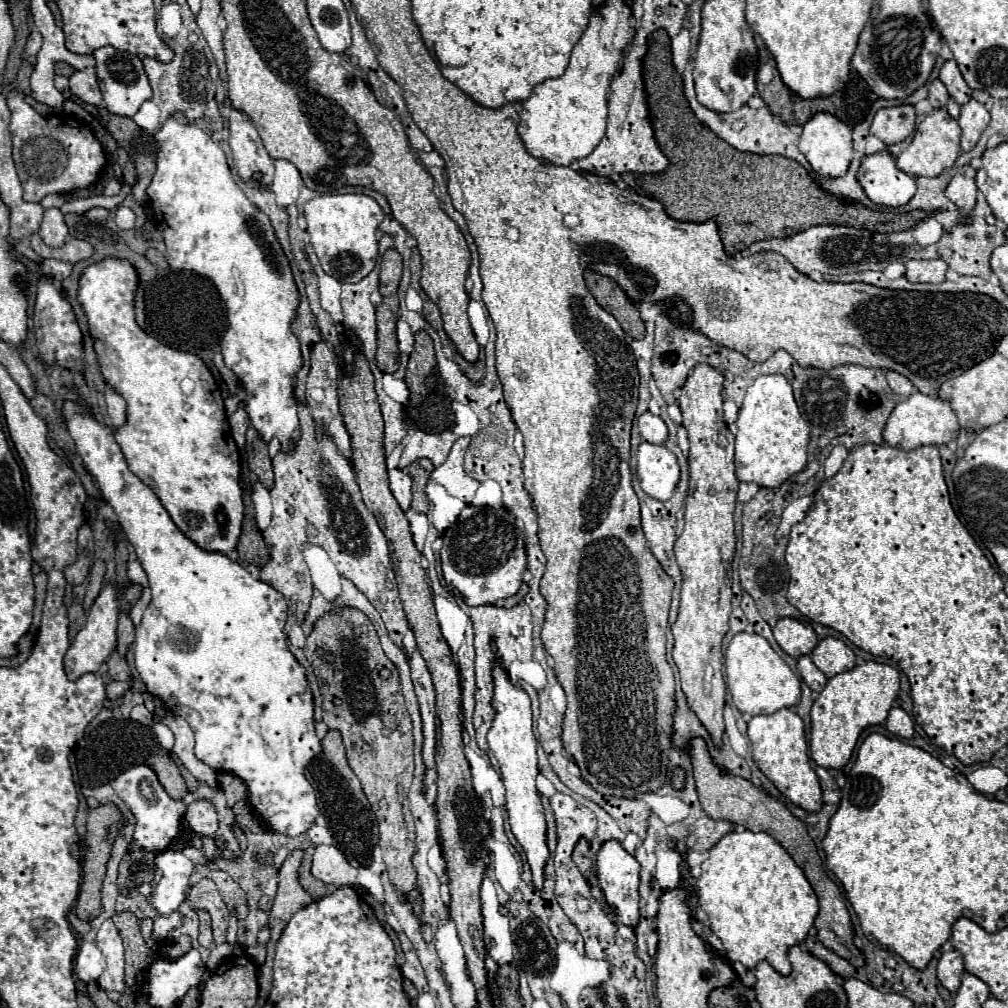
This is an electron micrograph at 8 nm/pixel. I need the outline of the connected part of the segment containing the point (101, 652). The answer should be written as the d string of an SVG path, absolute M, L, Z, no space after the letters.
M106 584L102 588L100 596L94 600L84 628L76 634L72 646L68 648L68 652L64 656L64 670L68 674L68 680L78 680L80 676L84 676L88 672L98 672L98 668L106 662L106 658L116 648L116 620L118 620L116 590L110 584Z

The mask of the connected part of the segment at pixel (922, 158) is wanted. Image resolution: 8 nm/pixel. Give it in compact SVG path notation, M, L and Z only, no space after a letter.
M938 108L932 114L928 114L916 128L916 134L910 142L910 146L896 158L896 164L900 170L904 170L910 176L940 176L952 164L956 162L960 150L960 126L958 120L954 120L946 108Z

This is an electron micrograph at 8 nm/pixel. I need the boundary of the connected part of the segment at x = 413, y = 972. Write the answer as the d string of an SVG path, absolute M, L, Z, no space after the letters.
M398 934L400 938L400 944L402 944L402 952L406 954L406 962L402 966L402 974L418 988L418 992L428 992L428 982L426 982L426 976L424 976L424 970L420 966L420 960L416 956L416 950L412 946L412 942L404 936L404 934Z

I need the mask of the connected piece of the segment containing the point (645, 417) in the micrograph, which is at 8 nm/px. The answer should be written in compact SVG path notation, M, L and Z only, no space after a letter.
M644 412L638 418L638 428L640 428L640 436L642 440L650 442L650 444L664 444L668 438L668 428L664 424L664 420L656 414Z

